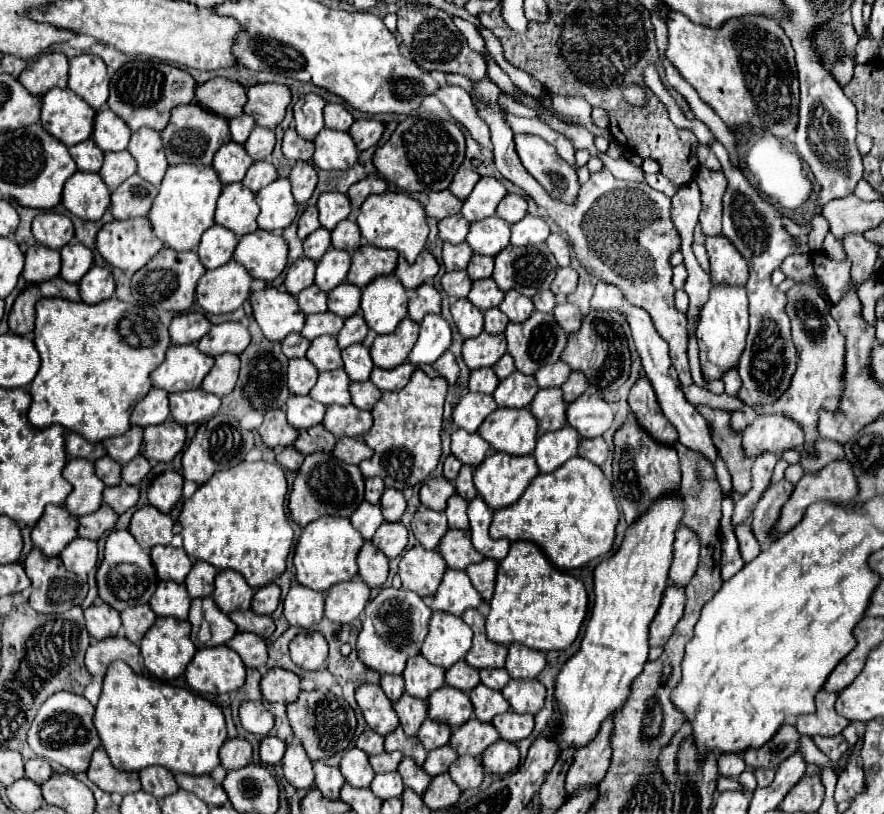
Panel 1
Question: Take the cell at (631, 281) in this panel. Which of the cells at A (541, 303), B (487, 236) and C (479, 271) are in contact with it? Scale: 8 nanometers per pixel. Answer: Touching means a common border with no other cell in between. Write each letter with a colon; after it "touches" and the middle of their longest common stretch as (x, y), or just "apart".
A: apart
B: apart
C: apart

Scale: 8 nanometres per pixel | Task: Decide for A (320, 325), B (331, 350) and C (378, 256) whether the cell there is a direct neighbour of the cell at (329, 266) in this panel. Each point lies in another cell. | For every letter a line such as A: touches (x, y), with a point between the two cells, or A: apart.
A: apart
B: apart
C: touches (350, 266)

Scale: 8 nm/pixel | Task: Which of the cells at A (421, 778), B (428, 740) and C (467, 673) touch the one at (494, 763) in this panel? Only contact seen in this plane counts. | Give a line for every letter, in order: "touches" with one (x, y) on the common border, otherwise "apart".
A: apart
B: apart
C: apart

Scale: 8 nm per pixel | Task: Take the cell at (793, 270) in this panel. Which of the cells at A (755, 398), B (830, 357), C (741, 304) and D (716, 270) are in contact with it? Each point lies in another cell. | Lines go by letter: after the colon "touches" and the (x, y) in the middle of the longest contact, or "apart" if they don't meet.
A: touches (793, 254)
B: touches (806, 283)
C: apart
D: apart

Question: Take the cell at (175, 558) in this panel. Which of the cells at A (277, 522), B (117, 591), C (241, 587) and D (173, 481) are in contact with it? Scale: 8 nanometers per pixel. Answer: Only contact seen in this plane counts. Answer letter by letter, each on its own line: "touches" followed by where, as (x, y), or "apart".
A: touches (187, 554)
B: touches (153, 565)
C: apart
D: apart

